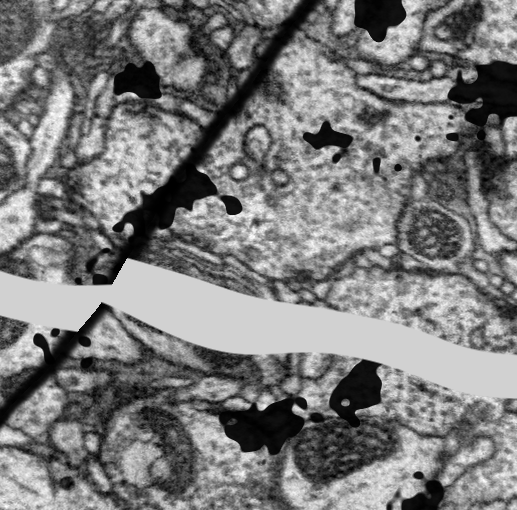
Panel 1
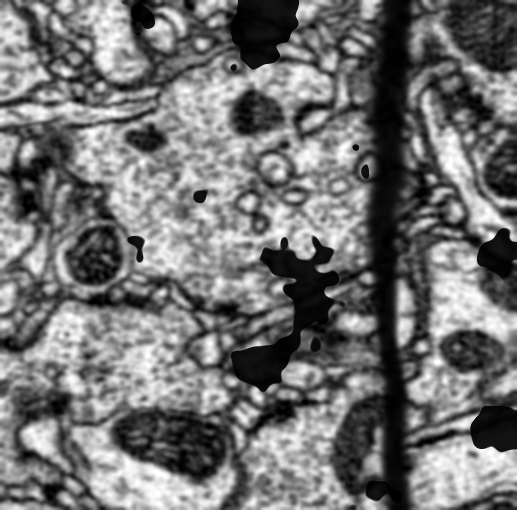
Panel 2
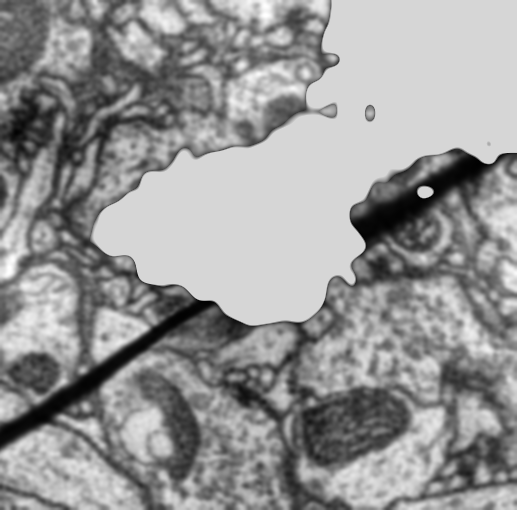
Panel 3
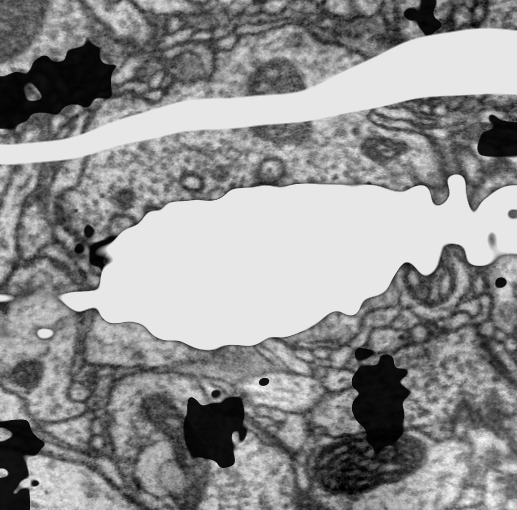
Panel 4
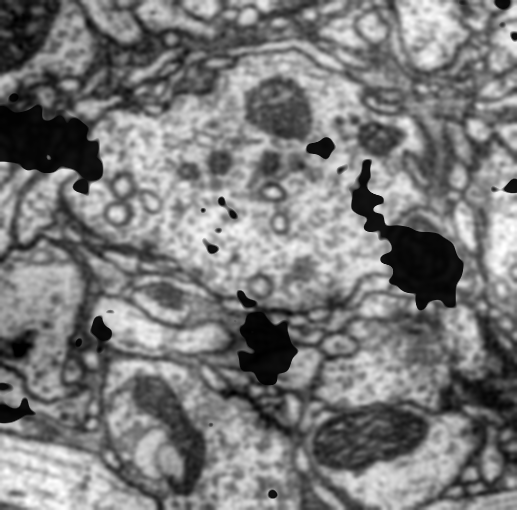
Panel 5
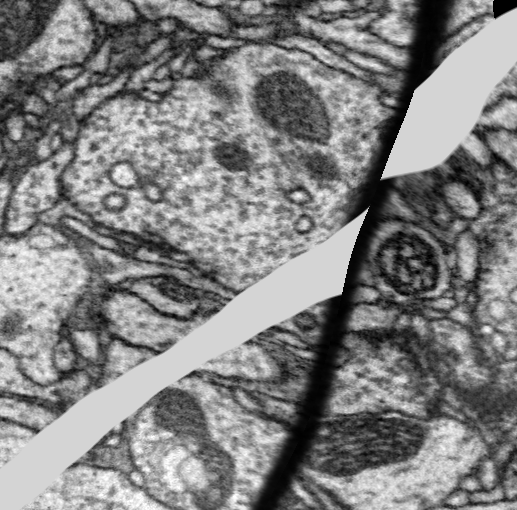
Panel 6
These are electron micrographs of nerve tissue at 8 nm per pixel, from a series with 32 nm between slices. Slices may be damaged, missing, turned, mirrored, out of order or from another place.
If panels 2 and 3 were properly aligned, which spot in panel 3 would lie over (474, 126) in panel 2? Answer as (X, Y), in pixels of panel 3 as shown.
(19, 145)

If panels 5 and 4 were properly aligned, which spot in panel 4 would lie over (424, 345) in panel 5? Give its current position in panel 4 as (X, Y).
(428, 372)

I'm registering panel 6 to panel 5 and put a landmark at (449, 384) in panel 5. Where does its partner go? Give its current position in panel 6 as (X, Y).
(441, 395)

